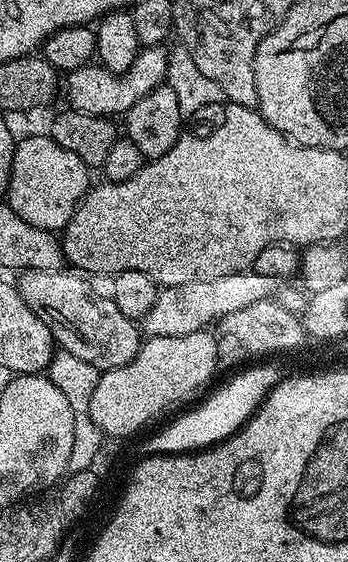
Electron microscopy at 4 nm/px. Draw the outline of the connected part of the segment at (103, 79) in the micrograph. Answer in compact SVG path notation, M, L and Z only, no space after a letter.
M166 45L144 46L139 55L125 68L123 74L109 72L104 66L98 64L86 64L76 70L70 71L65 78L65 90L67 86L66 105L73 110L80 110L86 114L102 114L104 116L126 115L137 100L147 96L159 86L164 85L167 77L167 64L169 50Z

